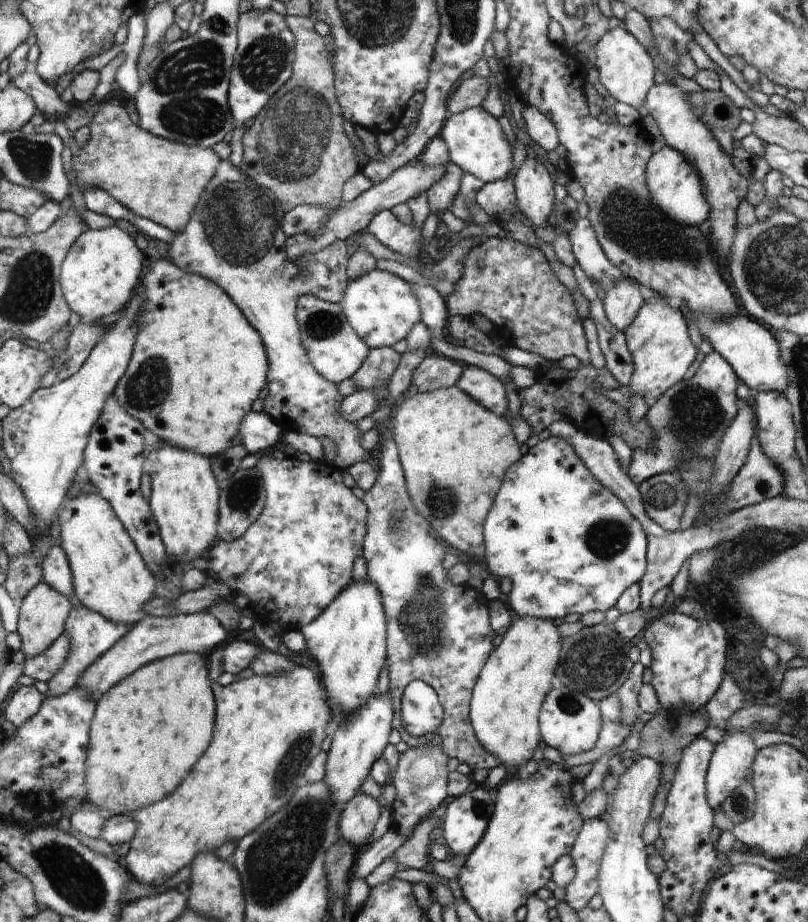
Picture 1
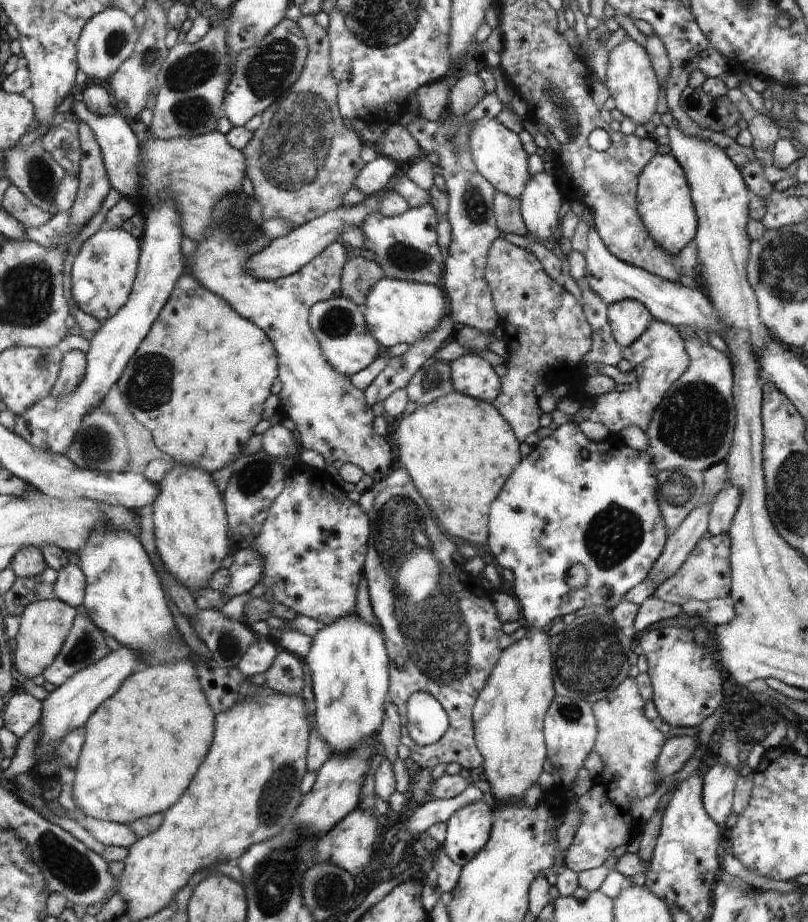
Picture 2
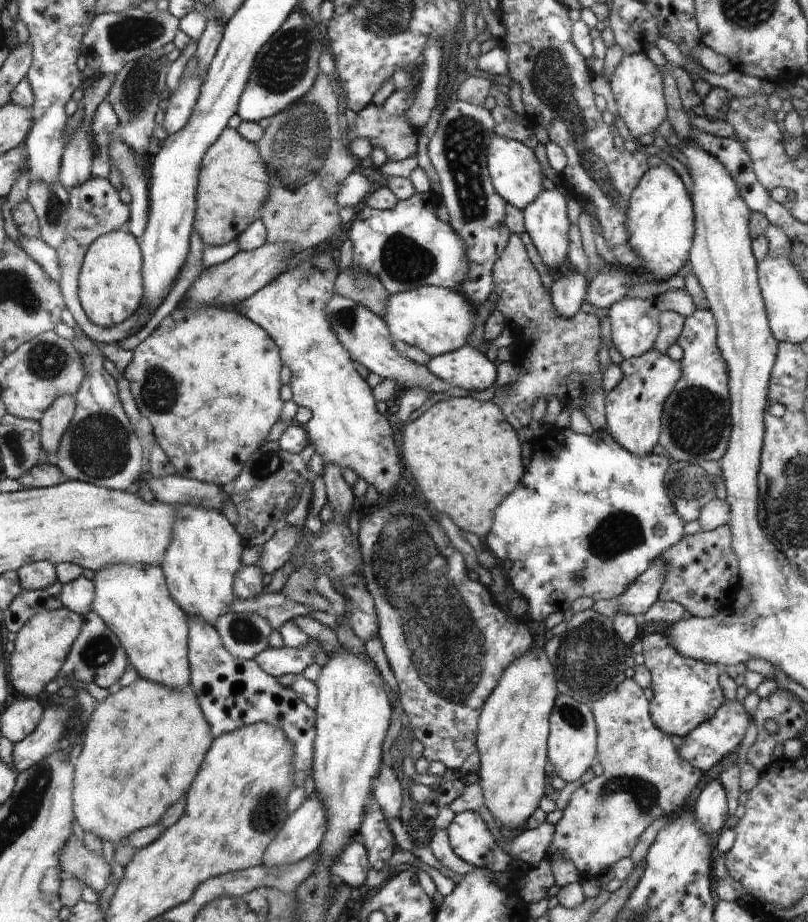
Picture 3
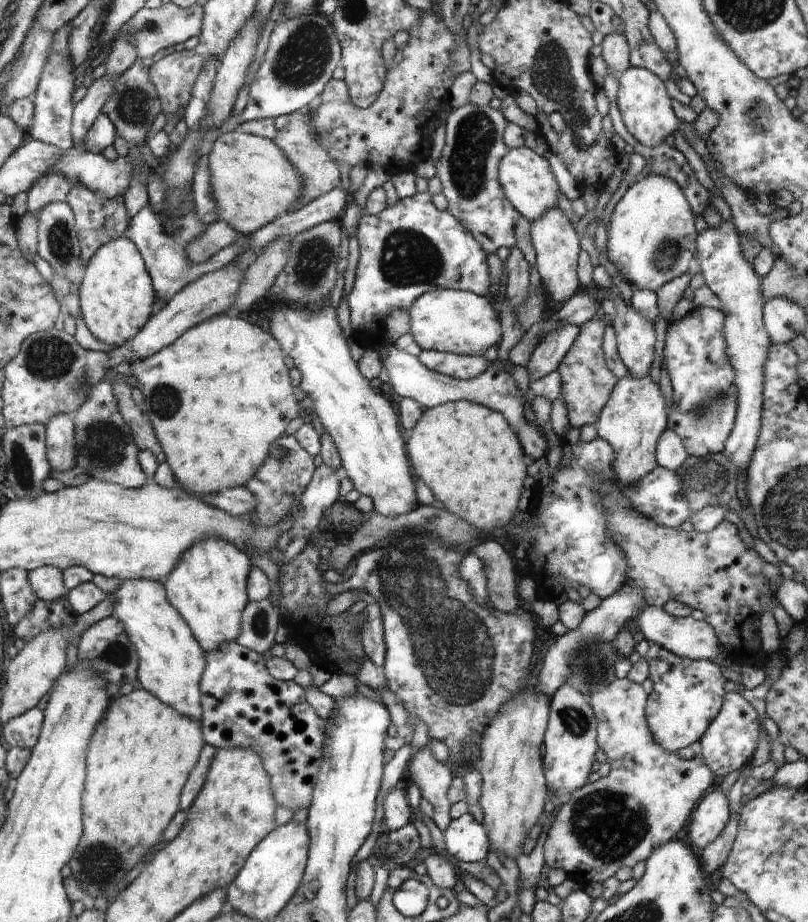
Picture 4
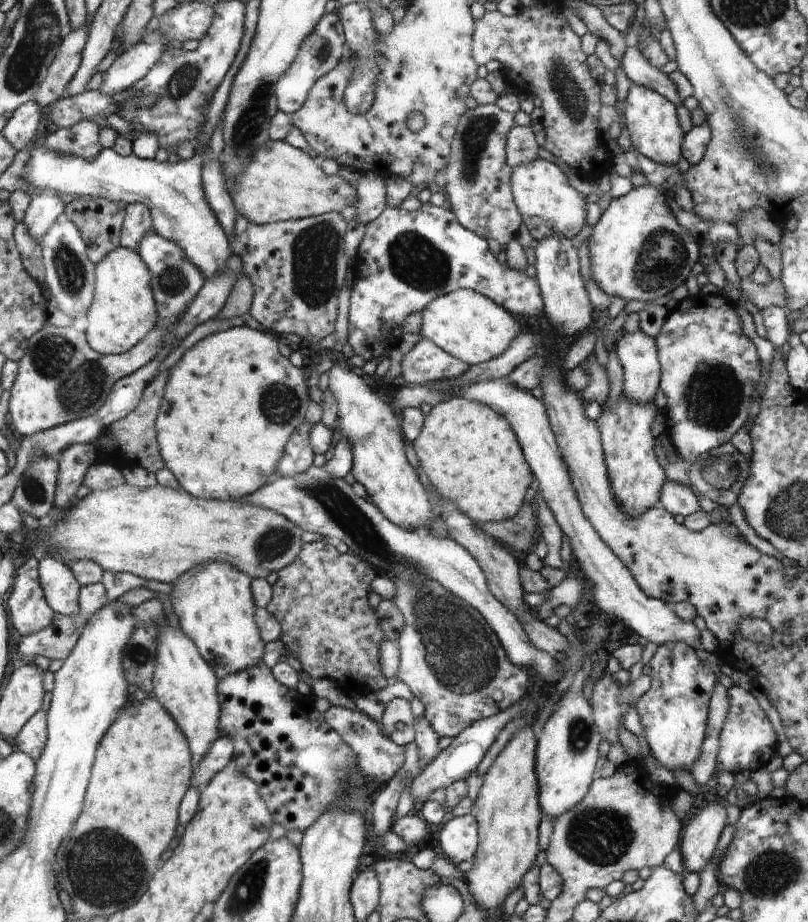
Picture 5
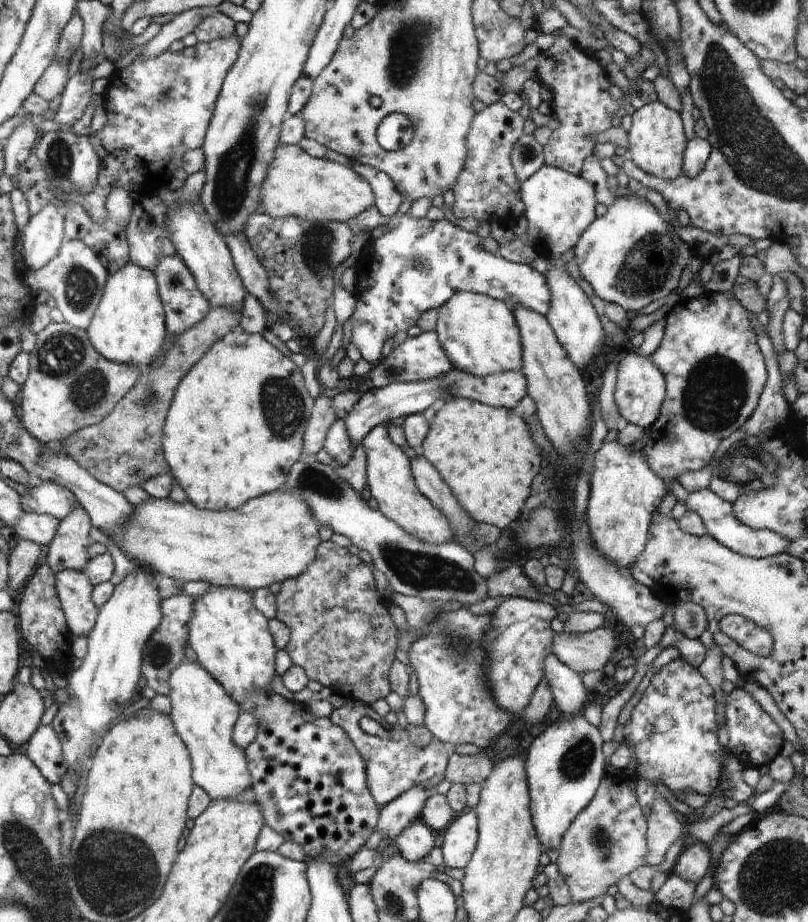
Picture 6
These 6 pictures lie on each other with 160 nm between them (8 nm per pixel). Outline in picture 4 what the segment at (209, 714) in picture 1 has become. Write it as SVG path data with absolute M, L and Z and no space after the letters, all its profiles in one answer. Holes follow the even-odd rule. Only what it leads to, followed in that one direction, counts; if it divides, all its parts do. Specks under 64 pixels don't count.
M134 689L128 695L122 695L120 698L112 700L110 710L107 710L108 716L103 718L100 725L95 728L94 734L90 739L87 752L87 775L85 780L84 792L81 796L82 803L82 822L83 831L81 836L81 843L78 844L77 852L73 858L69 860L67 866L69 867L68 875L71 876L78 886L90 894L94 899L107 898L111 902L126 890L127 886L131 883L127 880L127 874L138 866L142 858L149 852L152 852L162 844L163 835L168 828L168 824L173 820L174 814L178 812L178 798L182 792L182 786L189 780L188 774L192 774L193 768L197 766L198 759L201 756L202 750L205 748L204 737L201 735L200 722L192 720L190 717L184 716L182 713L176 712L170 705L158 700L153 693L148 692L146 689Z

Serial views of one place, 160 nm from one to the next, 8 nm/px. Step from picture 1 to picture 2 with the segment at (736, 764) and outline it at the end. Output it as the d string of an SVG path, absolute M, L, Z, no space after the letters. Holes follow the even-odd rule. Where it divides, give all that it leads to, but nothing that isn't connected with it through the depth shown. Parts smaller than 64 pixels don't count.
M717 762L704 775L704 809L716 824L725 824L733 812L738 770Z

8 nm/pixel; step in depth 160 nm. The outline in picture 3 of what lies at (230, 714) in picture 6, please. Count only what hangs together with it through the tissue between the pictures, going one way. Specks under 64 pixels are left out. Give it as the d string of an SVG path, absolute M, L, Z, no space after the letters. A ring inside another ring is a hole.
M111 565L95 573L93 611L114 632L124 647L129 663L138 674L172 691L184 691L192 680L189 660L190 626L186 614L172 600L160 566Z

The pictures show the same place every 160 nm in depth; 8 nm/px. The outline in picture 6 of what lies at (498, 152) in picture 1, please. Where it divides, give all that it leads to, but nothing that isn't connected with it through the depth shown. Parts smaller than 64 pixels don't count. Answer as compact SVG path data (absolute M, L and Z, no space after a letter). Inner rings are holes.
M544 164L522 183L521 191L526 205L528 238L534 250L546 259L560 257L563 252L573 249L582 234L597 220L594 186L581 174Z

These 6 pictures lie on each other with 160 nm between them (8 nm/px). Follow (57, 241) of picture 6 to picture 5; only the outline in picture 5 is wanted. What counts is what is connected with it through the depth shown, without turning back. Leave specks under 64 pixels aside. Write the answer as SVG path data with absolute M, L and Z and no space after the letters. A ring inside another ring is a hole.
M43 189L31 198L25 212L24 222L29 233L40 243L58 218L65 212L66 204L54 194L54 191Z

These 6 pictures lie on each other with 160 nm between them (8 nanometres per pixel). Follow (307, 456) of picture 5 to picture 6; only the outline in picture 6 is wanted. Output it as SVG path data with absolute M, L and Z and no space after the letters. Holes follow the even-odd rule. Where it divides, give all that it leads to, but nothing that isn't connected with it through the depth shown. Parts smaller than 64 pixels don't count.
M322 393L316 398L317 404L305 432L305 447L310 453L317 454L322 450L330 427L338 419L337 412L331 403L331 397Z

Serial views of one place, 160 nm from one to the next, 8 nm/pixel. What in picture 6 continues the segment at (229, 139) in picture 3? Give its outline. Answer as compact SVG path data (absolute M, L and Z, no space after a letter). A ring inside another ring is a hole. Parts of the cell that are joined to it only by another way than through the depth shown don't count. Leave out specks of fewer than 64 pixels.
M280 143L276 152L273 168L270 170L263 184L262 204L269 210L271 217L300 217L306 220L340 221L354 218L374 206L375 192L372 185L354 168L346 167L341 163L308 155L299 145Z

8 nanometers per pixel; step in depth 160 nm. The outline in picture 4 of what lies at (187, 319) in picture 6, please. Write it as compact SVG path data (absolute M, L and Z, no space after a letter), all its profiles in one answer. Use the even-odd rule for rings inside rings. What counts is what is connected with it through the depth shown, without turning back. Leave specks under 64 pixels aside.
M150 204L139 210L138 214L135 214L129 220L125 237L133 241L141 251L145 264L148 266L149 275L153 279L153 287L156 289L157 298L163 299L166 302L187 284L230 265L236 258L236 255L249 243L249 236L243 236L238 243L223 248L208 260L201 263L193 263L187 257L184 244L178 242L174 236L169 235L164 230L161 218L155 213Z

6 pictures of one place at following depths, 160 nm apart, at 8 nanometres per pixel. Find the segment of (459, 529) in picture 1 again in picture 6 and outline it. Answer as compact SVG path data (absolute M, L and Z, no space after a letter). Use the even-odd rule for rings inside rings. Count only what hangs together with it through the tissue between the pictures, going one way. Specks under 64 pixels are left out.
M458 398L446 400L437 406L419 453L440 473L461 507L474 522L494 525L501 530L508 530L520 516L530 494L532 481L545 463L529 424L518 411Z

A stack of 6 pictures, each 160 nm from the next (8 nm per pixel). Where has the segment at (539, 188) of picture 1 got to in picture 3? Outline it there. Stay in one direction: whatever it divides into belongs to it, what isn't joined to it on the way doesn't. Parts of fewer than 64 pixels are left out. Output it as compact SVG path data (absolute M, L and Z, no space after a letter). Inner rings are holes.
M557 190L542 193L530 206L523 210L525 232L529 234L538 254L550 272L553 272L553 268L556 266L562 266L566 256L568 256L570 220L568 220L566 210L568 210L566 200Z

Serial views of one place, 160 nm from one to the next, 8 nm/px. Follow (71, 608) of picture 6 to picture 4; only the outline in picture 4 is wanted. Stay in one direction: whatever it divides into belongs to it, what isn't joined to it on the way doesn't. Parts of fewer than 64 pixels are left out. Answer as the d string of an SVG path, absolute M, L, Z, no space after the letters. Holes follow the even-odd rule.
M45 565L28 574L28 580L38 599L52 602L67 596L68 590L63 581L62 571L58 567Z

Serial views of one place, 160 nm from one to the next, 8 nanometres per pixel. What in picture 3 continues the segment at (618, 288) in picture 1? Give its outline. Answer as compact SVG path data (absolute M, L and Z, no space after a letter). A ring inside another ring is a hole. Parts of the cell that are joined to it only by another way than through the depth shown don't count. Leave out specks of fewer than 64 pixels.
M622 298L610 306L612 342L624 359L642 356L655 348L660 332L656 299Z

